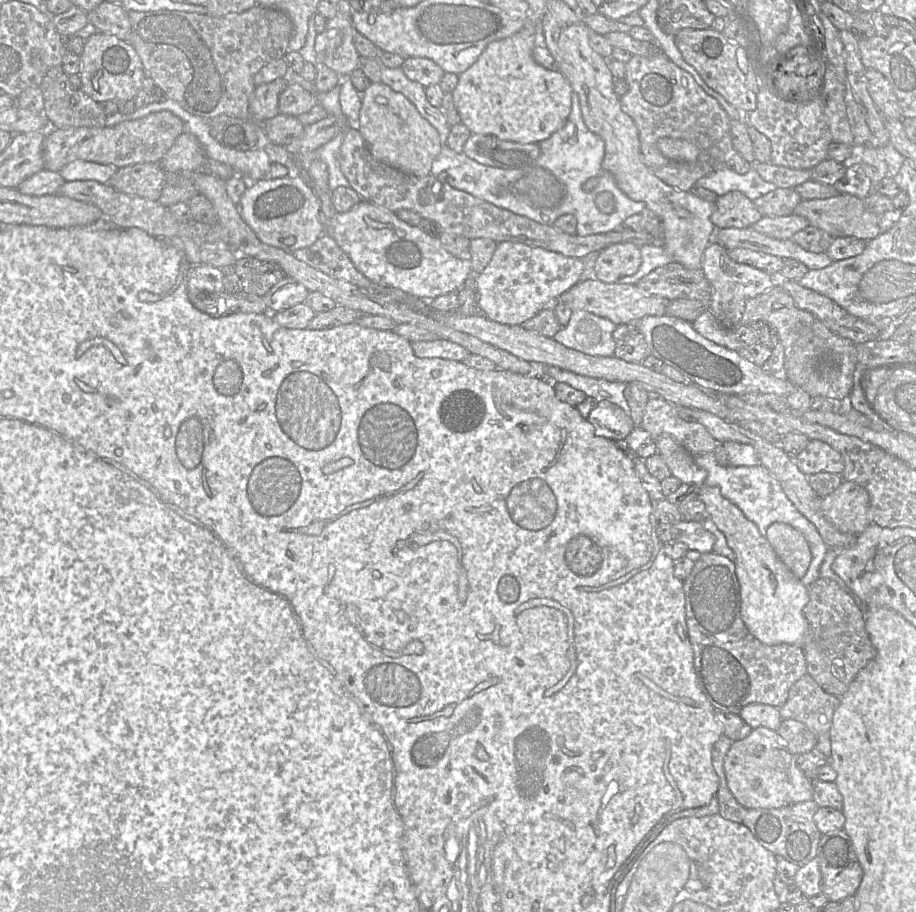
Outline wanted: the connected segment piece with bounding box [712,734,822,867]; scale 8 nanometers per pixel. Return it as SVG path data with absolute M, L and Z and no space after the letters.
M722 734L712 748L712 766L719 778L718 814L724 819L746 826L757 841L775 856L782 856L798 867L807 864L817 856L818 845L822 836L814 822L814 814L818 809L817 803L811 799L773 809L746 808L739 804L728 788L724 771L724 759L732 742Z

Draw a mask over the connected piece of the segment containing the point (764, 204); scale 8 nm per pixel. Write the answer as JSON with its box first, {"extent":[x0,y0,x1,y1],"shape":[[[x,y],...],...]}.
{"extent":[753,187,801,217],"shape":[[[777,187],[753,202],[763,216],[779,217],[793,214],[801,200],[795,189]]]}

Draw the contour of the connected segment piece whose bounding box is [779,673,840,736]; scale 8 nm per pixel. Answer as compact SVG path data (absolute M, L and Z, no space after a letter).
M806 673L791 686L787 700L779 707L779 711L782 720L798 720L818 736L830 733L833 715L839 703L839 697L825 692Z

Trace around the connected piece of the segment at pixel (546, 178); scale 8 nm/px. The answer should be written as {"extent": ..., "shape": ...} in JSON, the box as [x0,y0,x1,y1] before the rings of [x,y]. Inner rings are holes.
{"extent":[378,58,646,236],"shape":[[[378,58],[381,68],[382,83],[391,87],[394,91],[403,94],[419,111],[420,115],[425,118],[439,133],[441,142],[441,152],[434,159],[431,168],[431,175],[438,179],[445,179],[449,185],[457,190],[461,190],[485,200],[497,207],[509,210],[515,214],[525,216],[538,223],[554,226],[557,218],[565,214],[573,214],[577,219],[576,235],[588,236],[593,234],[607,233],[621,227],[623,222],[630,216],[642,214],[646,205],[643,202],[637,202],[630,199],[617,185],[614,176],[603,169],[602,162],[605,155],[604,140],[588,129],[584,123],[579,96],[576,92],[572,92],[571,112],[568,120],[563,128],[553,133],[548,139],[540,142],[540,156],[530,165],[518,169],[502,169],[491,167],[478,163],[469,158],[465,153],[457,153],[450,149],[447,145],[447,139],[451,127],[447,123],[446,114],[441,108],[432,106],[427,98],[425,87],[416,81],[410,80],[401,67],[388,68]],[[598,178],[595,188],[590,192],[583,190],[584,183],[589,179]],[[602,192],[610,192],[615,200],[615,210],[611,214],[602,213],[595,204],[595,198]]]}

